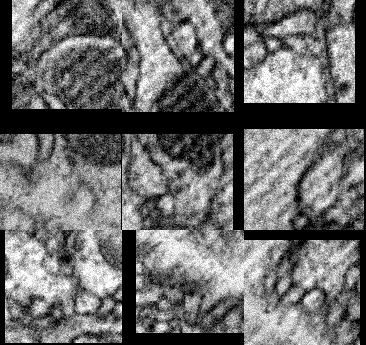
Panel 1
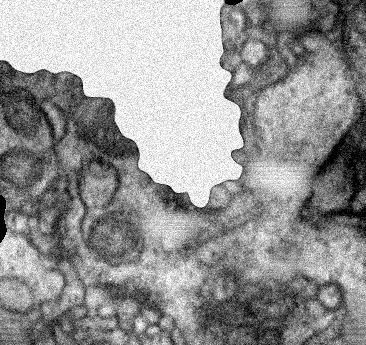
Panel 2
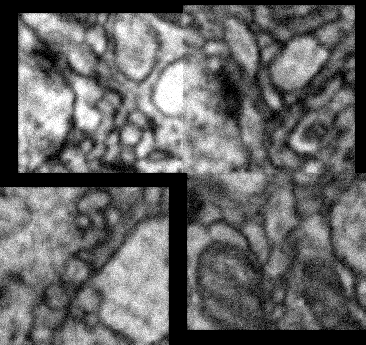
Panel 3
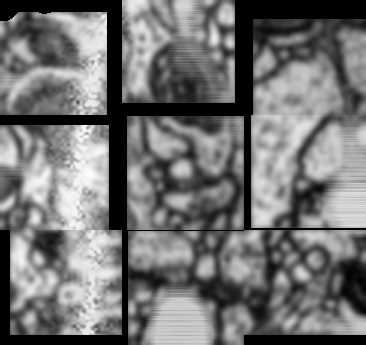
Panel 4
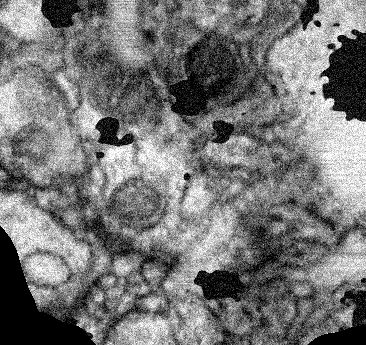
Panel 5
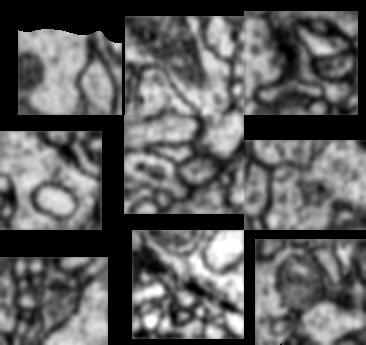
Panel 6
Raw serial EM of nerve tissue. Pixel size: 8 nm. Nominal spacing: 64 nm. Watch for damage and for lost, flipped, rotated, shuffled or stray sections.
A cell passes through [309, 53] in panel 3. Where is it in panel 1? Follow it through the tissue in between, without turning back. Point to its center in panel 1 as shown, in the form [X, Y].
[318, 187]

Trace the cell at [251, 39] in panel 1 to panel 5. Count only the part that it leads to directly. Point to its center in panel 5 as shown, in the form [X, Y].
[260, 4]

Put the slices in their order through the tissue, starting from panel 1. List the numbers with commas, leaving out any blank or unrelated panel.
1, 4, 2, 5, 6, 3

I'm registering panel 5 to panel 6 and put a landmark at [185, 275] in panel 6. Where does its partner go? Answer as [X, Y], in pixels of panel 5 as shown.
[149, 247]

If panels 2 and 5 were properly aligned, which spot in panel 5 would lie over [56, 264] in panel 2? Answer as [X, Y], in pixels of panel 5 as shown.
[81, 235]

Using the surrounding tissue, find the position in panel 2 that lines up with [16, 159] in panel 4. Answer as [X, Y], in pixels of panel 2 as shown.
[47, 143]

